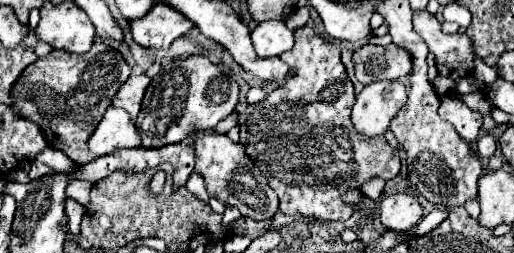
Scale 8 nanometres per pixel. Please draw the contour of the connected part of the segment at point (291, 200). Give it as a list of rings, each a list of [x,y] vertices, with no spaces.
[[[312,27],[296,29],[294,39],[294,49],[280,57],[290,65],[290,77],[284,81],[284,85],[268,93],[264,101],[248,105],[246,111],[238,113],[240,143],[260,173],[264,173],[268,185],[276,191],[282,213],[300,213],[310,219],[334,221],[334,197],[340,197],[340,193],[352,185],[360,187],[370,177],[396,177],[400,171],[400,157],[384,137],[364,139],[360,133],[356,133],[356,129],[352,129],[350,109],[354,105],[354,87],[346,77],[346,69],[340,61],[340,47],[336,43],[320,39]]]

